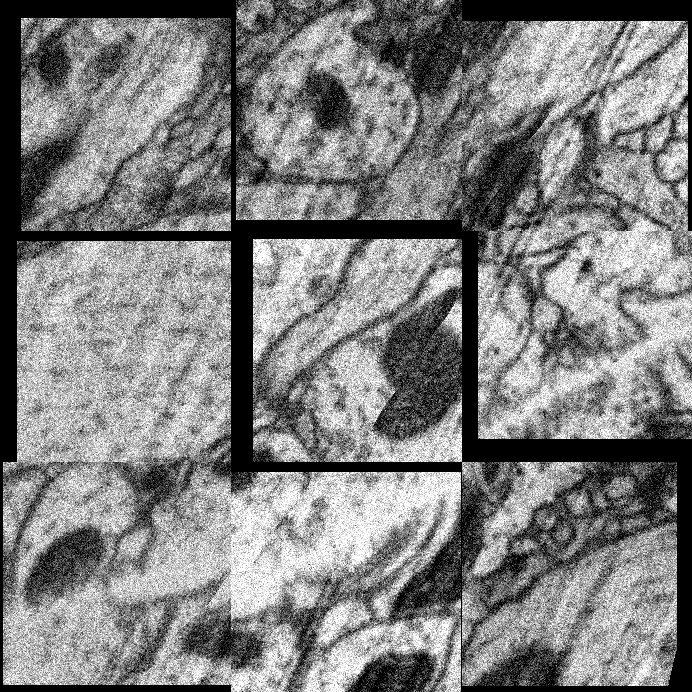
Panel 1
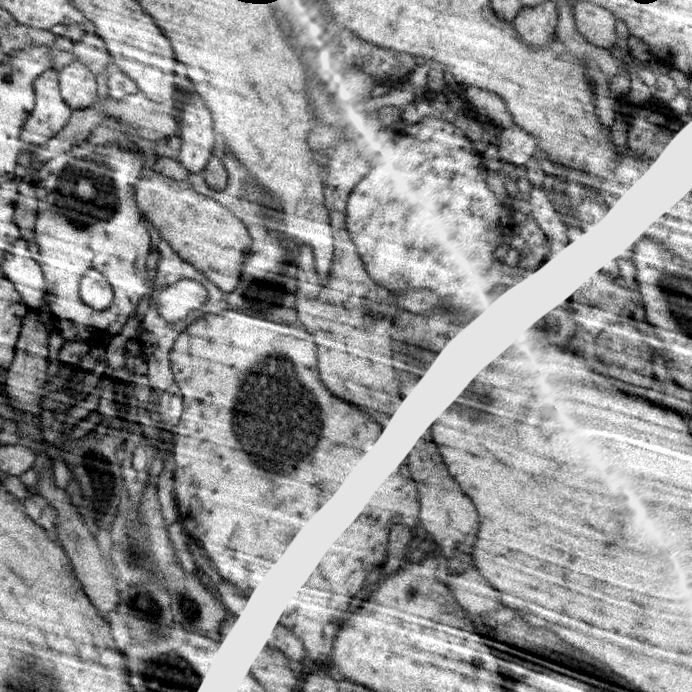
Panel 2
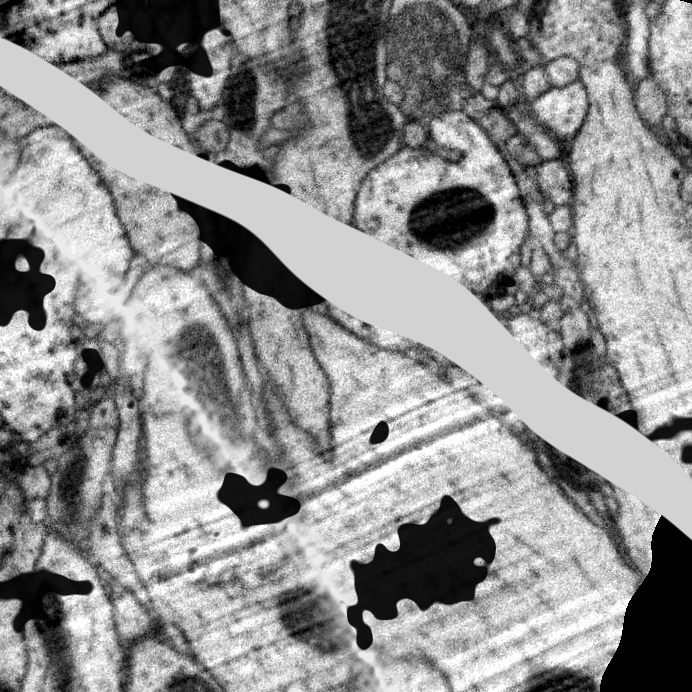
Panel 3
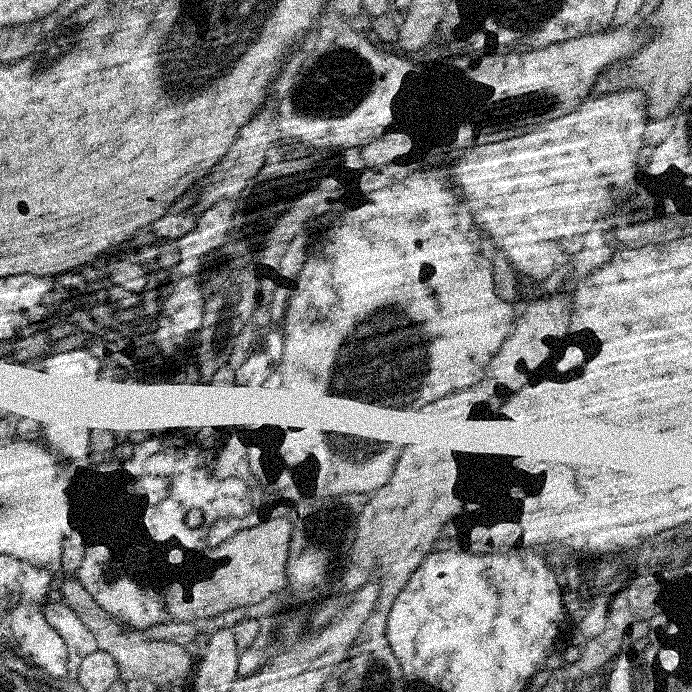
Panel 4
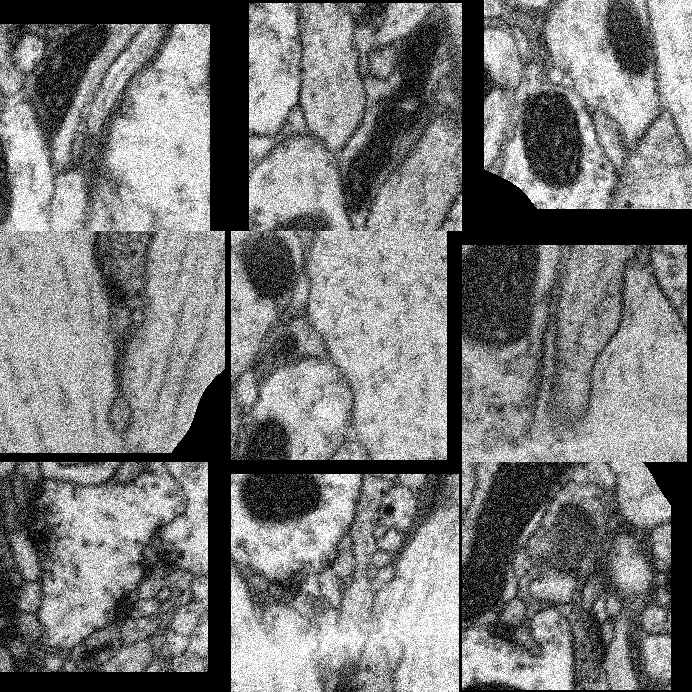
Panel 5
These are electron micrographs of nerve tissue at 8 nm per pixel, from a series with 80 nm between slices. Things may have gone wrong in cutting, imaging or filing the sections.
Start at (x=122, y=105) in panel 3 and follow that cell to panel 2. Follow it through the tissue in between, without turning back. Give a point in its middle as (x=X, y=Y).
(x=212, y=240)

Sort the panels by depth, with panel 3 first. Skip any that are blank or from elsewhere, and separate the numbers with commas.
3, 5, 1, 4, 2

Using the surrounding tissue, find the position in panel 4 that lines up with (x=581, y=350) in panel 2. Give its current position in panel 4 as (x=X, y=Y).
(x=632, y=550)

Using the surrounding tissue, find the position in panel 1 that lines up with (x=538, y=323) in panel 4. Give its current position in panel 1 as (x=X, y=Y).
(x=271, y=388)

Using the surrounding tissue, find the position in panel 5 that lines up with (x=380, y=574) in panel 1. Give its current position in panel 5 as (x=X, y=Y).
(x=88, y=154)

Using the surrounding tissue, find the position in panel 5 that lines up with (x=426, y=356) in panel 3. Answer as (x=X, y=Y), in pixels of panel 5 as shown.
(x=253, y=574)

